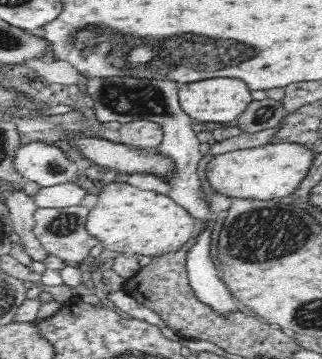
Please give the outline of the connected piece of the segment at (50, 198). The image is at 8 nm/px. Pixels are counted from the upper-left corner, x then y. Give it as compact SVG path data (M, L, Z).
M70 181L41 188L35 194L34 202L39 208L67 208L67 206L79 206L86 194L86 190Z

